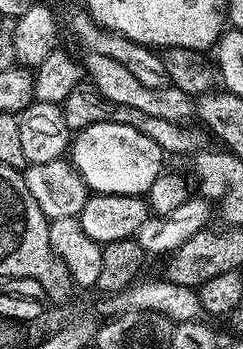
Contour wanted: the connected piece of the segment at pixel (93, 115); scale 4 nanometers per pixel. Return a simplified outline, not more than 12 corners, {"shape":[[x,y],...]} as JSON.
{"shape":[[89,80],[60,105],[71,132],[101,122],[151,137],[167,155],[197,156],[211,135],[112,104]]}

